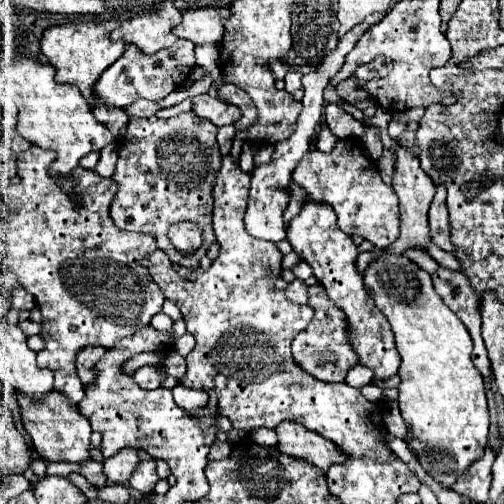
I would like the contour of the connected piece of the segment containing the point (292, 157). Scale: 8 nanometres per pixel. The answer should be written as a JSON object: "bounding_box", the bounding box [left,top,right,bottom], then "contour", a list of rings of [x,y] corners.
{"bounding_box":[246,19,376,241],"contour":[[[368,19],[368,23],[360,23],[356,29],[348,31],[344,35],[344,39],[340,39],[336,51],[328,53],[324,57],[324,63],[320,63],[320,67],[308,75],[302,77],[302,85],[304,85],[304,99],[302,99],[302,113],[298,117],[298,123],[296,123],[296,129],[292,133],[292,137],[280,141],[274,145],[274,155],[272,155],[272,161],[266,163],[266,165],[258,165],[254,171],[252,171],[252,187],[250,187],[250,203],[248,203],[248,211],[246,211],[246,227],[248,227],[248,233],[252,233],[254,237],[260,237],[260,239],[268,239],[268,241],[280,241],[286,237],[286,231],[284,231],[284,223],[282,223],[282,213],[290,201],[290,191],[288,191],[288,185],[290,185],[290,177],[292,177],[292,171],[296,167],[296,163],[310,151],[310,143],[312,143],[312,137],[322,121],[322,113],[324,113],[324,99],[322,99],[322,91],[324,87],[328,85],[328,79],[332,79],[332,75],[336,75],[336,71],[342,67],[344,63],[344,55],[348,55],[348,51],[352,51],[352,47],[356,45],[356,41],[360,39],[360,33],[364,33],[366,29],[370,29],[372,25],[376,23],[376,19]]]}

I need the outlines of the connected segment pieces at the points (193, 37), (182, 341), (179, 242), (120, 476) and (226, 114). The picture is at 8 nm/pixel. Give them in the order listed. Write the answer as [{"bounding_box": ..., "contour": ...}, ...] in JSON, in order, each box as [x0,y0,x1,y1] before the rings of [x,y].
[{"bounding_box":[174,9,226,45],"contour":[[[194,9],[182,15],[182,23],[174,29],[174,35],[188,39],[194,45],[218,45],[226,33],[224,15],[218,9]]]},{"bounding_box":[174,333,194,357],"contour":[[[184,333],[184,335],[174,343],[174,349],[176,349],[182,357],[186,357],[186,355],[194,349],[194,337],[192,337],[190,333]]]},{"bounding_box":[170,223,202,253],"contour":[[[178,223],[174,227],[170,227],[172,243],[178,247],[178,251],[182,253],[192,253],[194,249],[198,249],[202,245],[202,235],[200,229],[194,223]]]},{"bounding_box":[104,447,140,485],"contour":[[[126,447],[120,453],[116,453],[114,457],[104,461],[104,473],[112,483],[124,485],[124,483],[128,483],[132,473],[138,469],[138,465],[140,465],[138,453],[134,449]]]},{"bounding_box":[194,95,242,127],"contour":[[[210,95],[194,97],[194,111],[202,113],[204,119],[212,121],[218,127],[228,125],[228,123],[236,123],[242,117],[242,113],[236,105],[228,105],[228,103],[220,101],[216,97],[210,97]]]}]

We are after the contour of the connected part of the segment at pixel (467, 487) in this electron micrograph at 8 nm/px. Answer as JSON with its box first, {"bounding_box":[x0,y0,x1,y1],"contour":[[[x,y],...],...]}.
{"bounding_box":[452,447,494,503],"contour":[[[486,447],[484,457],[472,463],[472,467],[468,467],[468,471],[460,475],[460,479],[454,483],[452,489],[476,503],[486,503],[492,485],[492,473],[490,473],[492,463],[494,463],[494,453],[490,447]]]}

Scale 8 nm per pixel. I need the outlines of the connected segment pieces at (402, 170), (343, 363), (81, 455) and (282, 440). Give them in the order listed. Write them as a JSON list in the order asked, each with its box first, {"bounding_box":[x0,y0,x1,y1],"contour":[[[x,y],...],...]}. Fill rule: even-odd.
[{"bounding_box":[358,147,436,271],"contour":[[[398,147],[396,151],[396,173],[394,173],[394,183],[392,183],[398,199],[400,199],[400,237],[386,249],[374,249],[370,253],[360,253],[358,255],[358,267],[364,271],[372,261],[376,261],[382,253],[390,253],[390,255],[400,255],[404,253],[408,247],[416,247],[426,251],[426,247],[430,245],[430,233],[428,233],[428,207],[432,203],[436,185],[432,183],[432,179],[428,179],[428,175],[422,171],[418,159],[408,153],[406,149]]]},{"bounding_box":[292,285,358,383],"contour":[[[314,285],[308,291],[310,301],[308,305],[314,307],[314,319],[310,321],[310,325],[300,331],[294,341],[292,341],[292,355],[296,359],[296,363],[306,371],[312,373],[316,379],[320,381],[328,381],[328,383],[340,383],[346,379],[346,373],[352,365],[358,363],[356,353],[352,351],[348,339],[346,339],[346,331],[344,331],[344,311],[340,311],[332,299],[328,297],[326,289],[322,285]],[[328,357],[334,357],[332,361],[328,361]]]},{"bounding_box":[18,391,92,465],"contour":[[[52,391],[44,403],[28,403],[28,399],[18,399],[20,403],[20,415],[24,429],[32,437],[32,445],[36,447],[36,453],[48,461],[66,461],[84,465],[92,459],[90,455],[90,433],[92,427],[84,415],[78,413],[76,405],[72,405],[64,395]]]},{"bounding_box":[274,419,344,471],"contour":[[[286,419],[274,431],[278,435],[280,453],[306,459],[316,467],[320,467],[322,471],[328,471],[332,463],[340,463],[340,459],[344,459],[344,455],[336,451],[336,445],[332,441],[324,439],[316,431],[310,431],[296,421]]]}]

